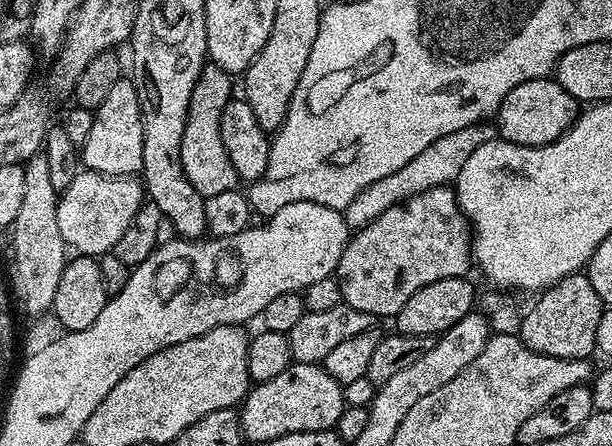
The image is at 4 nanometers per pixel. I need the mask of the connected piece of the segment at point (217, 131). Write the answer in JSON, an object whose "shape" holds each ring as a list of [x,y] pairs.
{"shape":[[[208,63],[200,72],[198,83],[194,83],[194,95],[190,95],[186,131],[182,131],[182,171],[186,171],[190,187],[204,197],[219,195],[241,184],[234,163],[230,163],[230,155],[226,155],[226,146],[222,144],[222,107],[233,100],[232,81],[229,73]]]}

